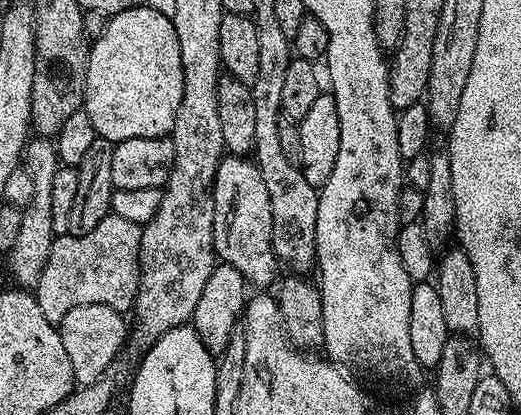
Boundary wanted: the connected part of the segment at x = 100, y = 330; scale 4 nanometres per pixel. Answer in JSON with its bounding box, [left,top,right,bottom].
[59,304,127,387]

